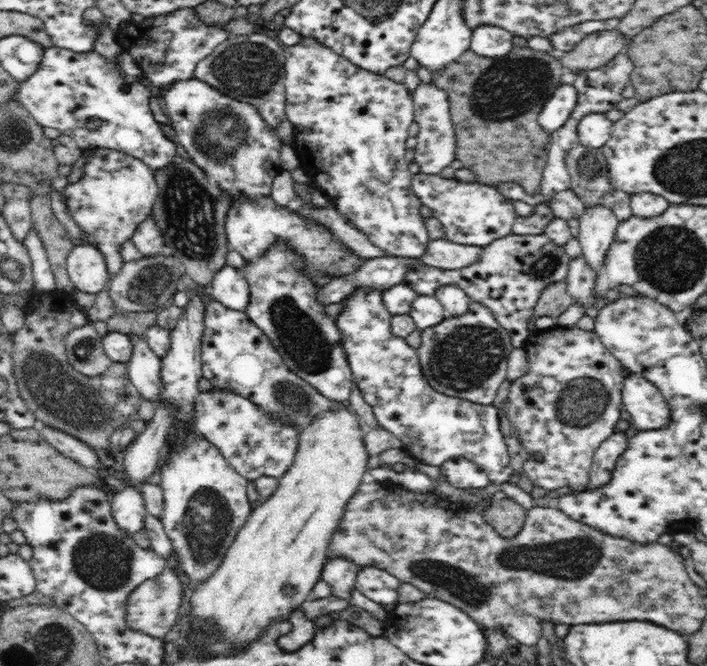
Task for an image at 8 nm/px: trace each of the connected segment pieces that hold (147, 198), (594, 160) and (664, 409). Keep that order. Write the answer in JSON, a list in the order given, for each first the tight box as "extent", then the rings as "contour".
[{"extent":[63,148,158,279],"contour":[[[100,148],[84,150],[84,157],[87,158],[88,162],[82,166],[82,178],[74,184],[68,183],[63,189],[63,194],[67,198],[66,208],[76,224],[87,234],[87,239],[83,240],[83,244],[92,244],[102,251],[106,261],[106,269],[108,269],[108,278],[111,279],[124,264],[124,259],[118,251],[120,250],[119,246],[126,240],[131,240],[132,234],[134,234],[138,225],[151,216],[152,205],[158,194],[158,186],[156,186],[154,180],[154,170],[144,164],[144,161],[140,161],[124,152]]]},{"extent":[566,144,633,221],"contour":[[[578,144],[566,156],[566,166],[571,176],[570,189],[587,206],[605,206],[609,208],[620,221],[633,215],[631,195],[616,190],[607,179],[604,152],[602,148],[592,149]]]},{"extent":[622,373,672,431],"contour":[[[630,373],[624,378],[624,388],[622,388],[622,408],[631,417],[632,424],[637,425],[639,431],[656,431],[670,424],[672,411],[666,400],[661,396],[659,389],[638,374]]]}]

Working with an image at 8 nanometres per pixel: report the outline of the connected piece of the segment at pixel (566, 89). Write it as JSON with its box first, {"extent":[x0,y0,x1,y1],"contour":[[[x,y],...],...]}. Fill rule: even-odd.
{"extent":[537,84,578,131],"contour":[[[561,84],[540,110],[537,121],[544,131],[558,130],[572,114],[578,100],[578,92],[573,84]]]}

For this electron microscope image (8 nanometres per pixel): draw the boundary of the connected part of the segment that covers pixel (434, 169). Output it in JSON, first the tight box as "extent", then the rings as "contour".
{"extent":[413,82,457,175],"contour":[[[420,82],[413,95],[414,120],[419,124],[415,163],[422,173],[431,175],[442,172],[455,160],[457,146],[454,125],[449,112],[448,93],[438,88],[433,82]]]}

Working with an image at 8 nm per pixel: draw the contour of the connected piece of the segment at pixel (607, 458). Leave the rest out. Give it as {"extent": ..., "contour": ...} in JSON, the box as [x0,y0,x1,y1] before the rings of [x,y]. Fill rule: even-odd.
{"extent":[588,432,628,491],"contour":[[[615,432],[600,444],[593,456],[588,491],[597,490],[610,483],[618,457],[626,450],[627,444],[628,438],[624,432]]]}

